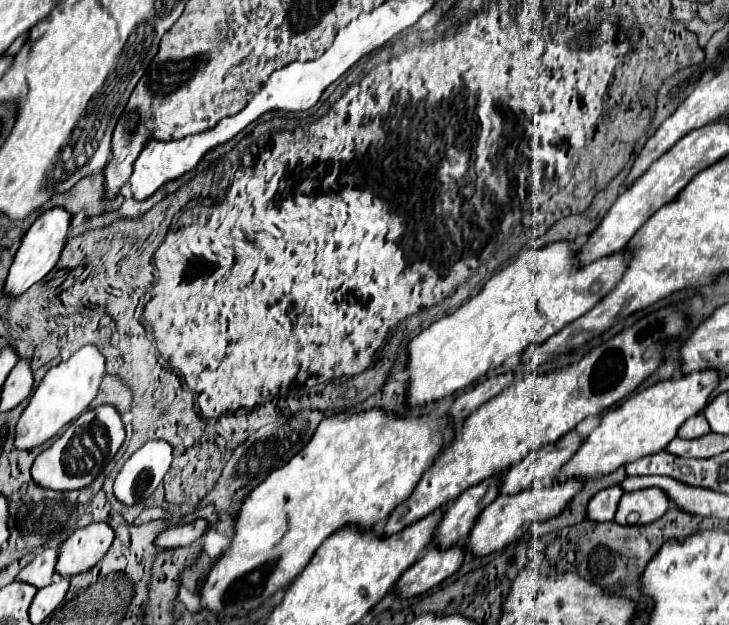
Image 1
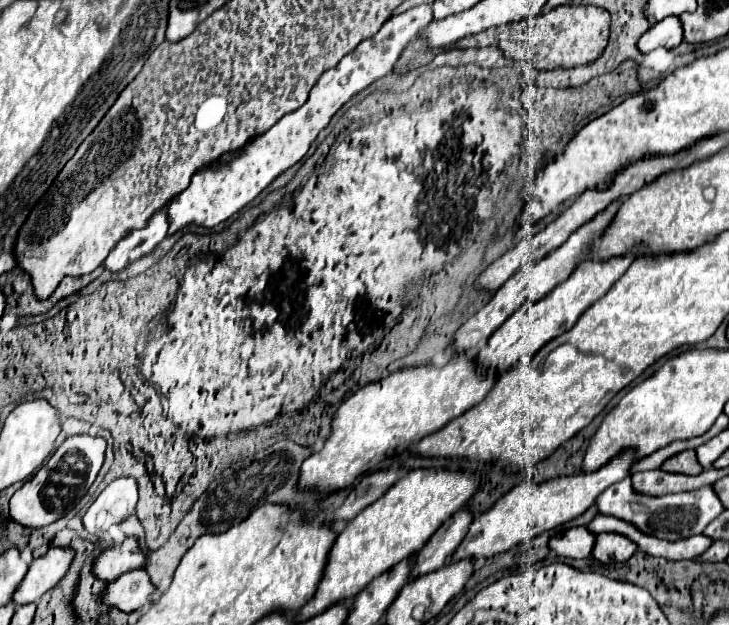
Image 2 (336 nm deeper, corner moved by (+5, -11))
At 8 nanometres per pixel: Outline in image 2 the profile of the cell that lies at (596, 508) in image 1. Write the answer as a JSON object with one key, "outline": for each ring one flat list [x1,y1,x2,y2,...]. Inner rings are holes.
{"outline":[[571,527,567,531,561,531,551,537,549,547,559,557,573,557,573,559,585,559,591,555,595,547,597,535,591,535,587,527]]}

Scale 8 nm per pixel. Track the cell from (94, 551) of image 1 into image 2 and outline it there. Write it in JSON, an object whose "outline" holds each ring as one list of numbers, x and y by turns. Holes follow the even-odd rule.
{"outline":[[51,547,43,557,33,559,23,583,13,593,13,601,17,605,39,601,67,575,73,557,75,551,71,547]]}

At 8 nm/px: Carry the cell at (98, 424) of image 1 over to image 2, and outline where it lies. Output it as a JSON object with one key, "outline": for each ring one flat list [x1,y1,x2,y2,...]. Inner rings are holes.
{"outline":[[71,435,67,437,59,449,47,459,47,465,43,465,29,481,23,483,19,491,11,497,11,517,13,521,25,525,25,527,45,527,59,517,63,517,67,511,71,511,77,501,87,493,91,483,95,481,103,459,105,459,105,447,107,441,103,437,93,435]]}

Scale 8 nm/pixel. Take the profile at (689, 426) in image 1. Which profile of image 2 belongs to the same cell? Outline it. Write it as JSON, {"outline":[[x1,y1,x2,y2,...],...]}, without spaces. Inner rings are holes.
{"outline":[[681,451,673,457,669,457,663,465,663,471,671,471,671,473,685,473,685,475,697,475,703,471,703,467,697,461,695,451]]}

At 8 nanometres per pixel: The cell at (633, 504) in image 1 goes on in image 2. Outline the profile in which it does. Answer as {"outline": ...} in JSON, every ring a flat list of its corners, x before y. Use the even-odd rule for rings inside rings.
{"outline":[[599,533,599,535,597,535,597,543,595,543,591,555,593,555,597,561,623,563,623,561,627,561,635,551,637,551,635,543,631,543,631,539,627,539,625,535]]}

